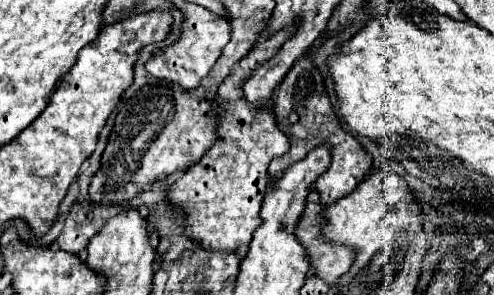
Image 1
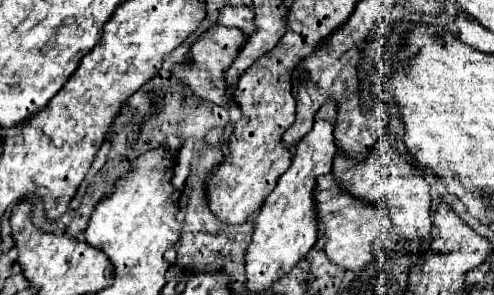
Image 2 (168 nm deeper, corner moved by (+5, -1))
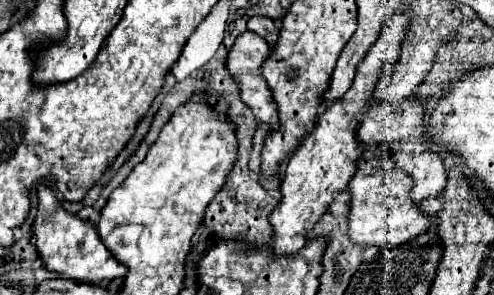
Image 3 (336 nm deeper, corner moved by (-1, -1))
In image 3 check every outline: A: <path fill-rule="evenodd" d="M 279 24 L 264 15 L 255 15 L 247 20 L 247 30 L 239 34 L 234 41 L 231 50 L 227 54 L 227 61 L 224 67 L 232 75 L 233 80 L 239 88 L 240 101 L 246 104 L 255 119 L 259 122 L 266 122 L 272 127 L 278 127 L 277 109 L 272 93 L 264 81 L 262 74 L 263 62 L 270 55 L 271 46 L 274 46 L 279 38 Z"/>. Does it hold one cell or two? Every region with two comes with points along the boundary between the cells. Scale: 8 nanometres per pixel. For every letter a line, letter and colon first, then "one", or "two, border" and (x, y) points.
A: two, border (247, 30), (255, 31), (270, 47)

